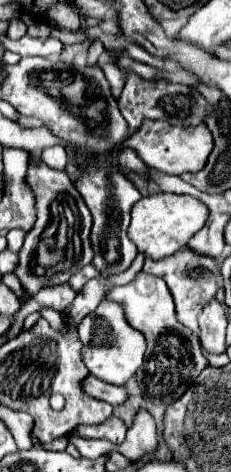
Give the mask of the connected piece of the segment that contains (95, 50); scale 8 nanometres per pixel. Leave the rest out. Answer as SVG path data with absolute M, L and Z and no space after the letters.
M95 39L88 50L87 64L89 66L98 65L100 55L106 51L103 43L99 39Z

